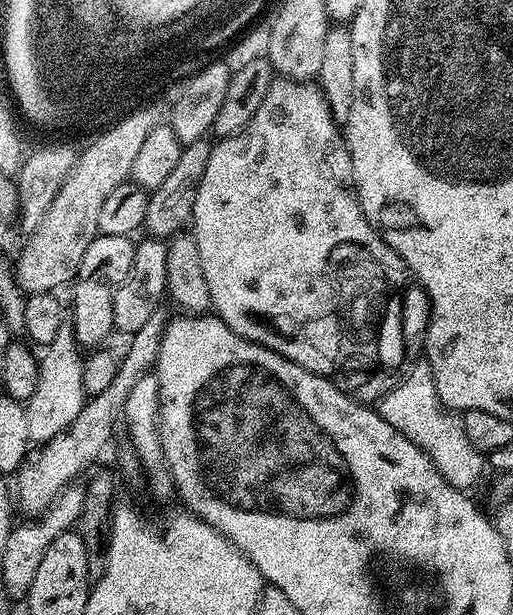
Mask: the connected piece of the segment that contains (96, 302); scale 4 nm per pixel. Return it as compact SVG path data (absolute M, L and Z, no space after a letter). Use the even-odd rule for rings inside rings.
M99 234L88 246L84 254L84 262L80 262L78 275L74 277L74 338L86 350L94 350L107 343L110 332L115 331L112 322L112 302L116 298L116 290L128 278L132 270L135 241L130 236L104 236Z

